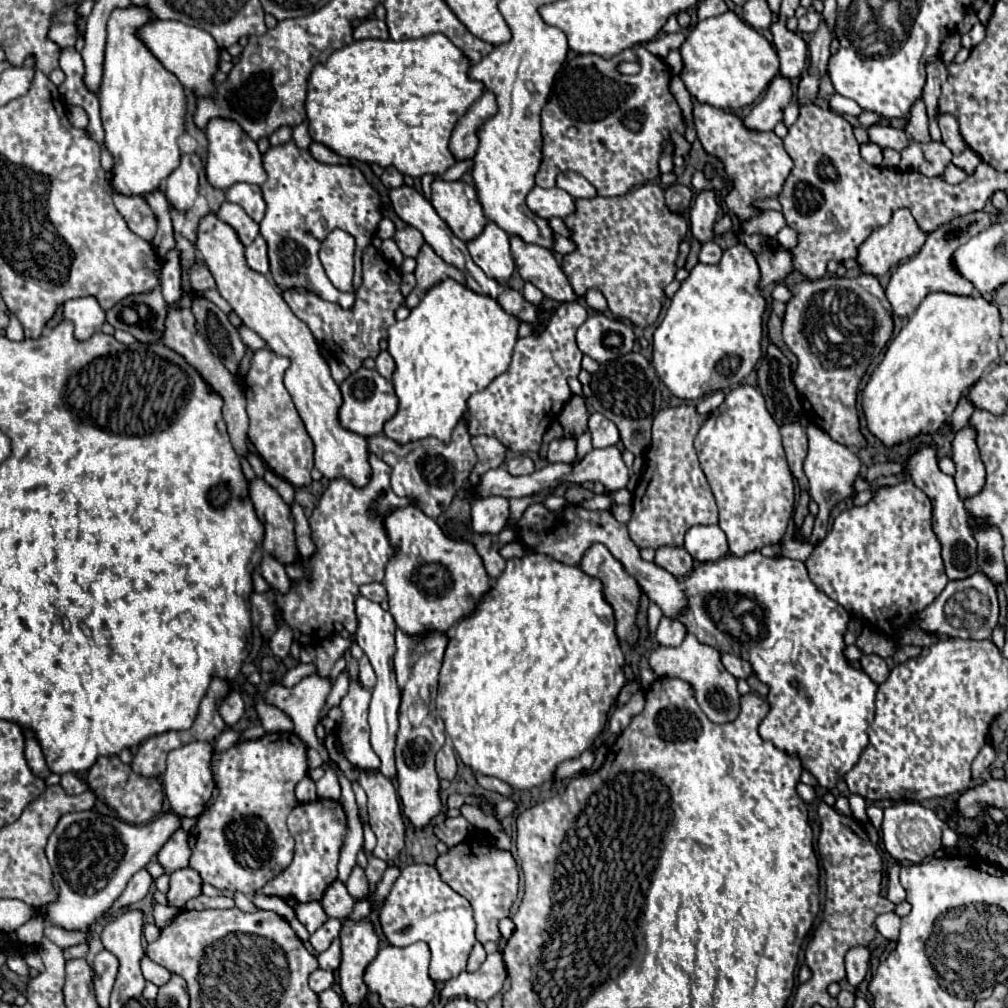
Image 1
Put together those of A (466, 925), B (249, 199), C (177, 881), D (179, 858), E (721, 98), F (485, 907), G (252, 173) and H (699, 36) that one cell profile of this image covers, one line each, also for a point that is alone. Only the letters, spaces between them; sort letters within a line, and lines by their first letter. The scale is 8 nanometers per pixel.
A
B
C
D
E H
F
G

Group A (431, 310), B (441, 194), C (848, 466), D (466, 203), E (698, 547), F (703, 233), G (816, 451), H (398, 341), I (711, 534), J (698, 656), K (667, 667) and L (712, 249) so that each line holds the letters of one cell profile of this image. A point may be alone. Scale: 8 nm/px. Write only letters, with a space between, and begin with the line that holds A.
A H
B D
C G
E I
F
J K
L

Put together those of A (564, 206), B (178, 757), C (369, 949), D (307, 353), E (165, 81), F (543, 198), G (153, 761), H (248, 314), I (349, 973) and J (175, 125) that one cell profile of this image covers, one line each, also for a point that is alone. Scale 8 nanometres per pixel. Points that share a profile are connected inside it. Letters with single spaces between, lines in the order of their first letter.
A F
B
C I
D H
E J
G

